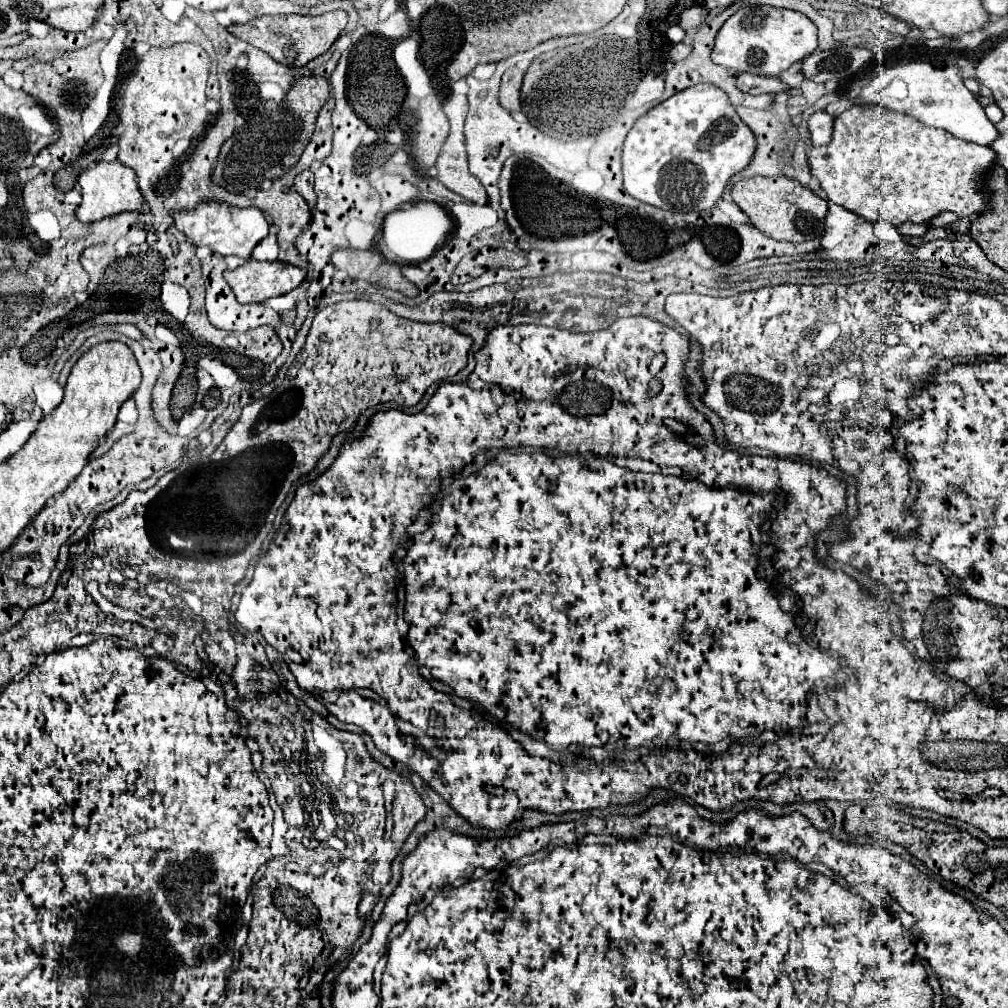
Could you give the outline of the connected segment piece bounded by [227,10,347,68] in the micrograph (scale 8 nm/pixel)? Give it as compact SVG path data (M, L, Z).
M337 10L337 12L327 12L323 16L259 16L249 20L247 24L241 26L229 26L227 30L231 34L235 34L237 38L253 44L255 48L267 52L273 60L277 60L283 66L291 66L291 68L303 68L307 62L311 62L313 58L325 54L331 44L339 38L341 30L347 24L347 14Z

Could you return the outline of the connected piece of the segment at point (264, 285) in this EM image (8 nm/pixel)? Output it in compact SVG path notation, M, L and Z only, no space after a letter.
M247 260L243 266L225 272L225 280L241 304L263 302L297 288L307 272L287 262Z

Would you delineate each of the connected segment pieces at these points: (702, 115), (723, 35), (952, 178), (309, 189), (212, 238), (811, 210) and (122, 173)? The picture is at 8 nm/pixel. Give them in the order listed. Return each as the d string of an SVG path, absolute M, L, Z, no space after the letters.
M697 84L657 104L629 130L623 146L625 190L661 210L709 210L721 200L731 176L747 168L753 154L755 134L737 116L727 94L713 84Z
M745 6L735 12L717 32L711 60L719 66L733 68L737 72L745 70L759 76L779 76L791 64L805 60L817 48L817 28L815 24L793 10L773 8L773 6Z
M855 104L835 118L829 144L813 146L811 140L805 140L805 148L811 174L819 180L827 198L869 222L885 220L893 226L905 222L921 224L933 220L945 210L955 212L959 218L983 214L985 210L989 210L985 176L995 164L995 152L987 146L959 140L939 128L919 124L919 120L915 120L913 116L879 108L877 104Z
M311 170L301 172L301 174L295 178L295 190L305 198L305 202L309 204L309 208L315 210L317 196L315 196L315 192L313 192L313 172L311 172Z
M201 202L193 210L173 212L175 226L191 240L195 246L209 246L221 256L239 256L247 260L253 248L269 234L269 224L259 208L233 208L217 202Z
M781 176L781 178L749 178L737 182L731 190L735 204L751 218L751 224L765 232L775 240L787 242L805 242L815 240L825 234L825 216L827 216L827 202L819 198L809 188L801 186L797 180Z
M97 162L95 168L89 168L79 176L79 186L81 186L83 200L77 206L75 214L85 224L97 222L121 212L129 212L129 210L143 210L143 204L145 204L145 198L137 188L135 170L119 162Z

